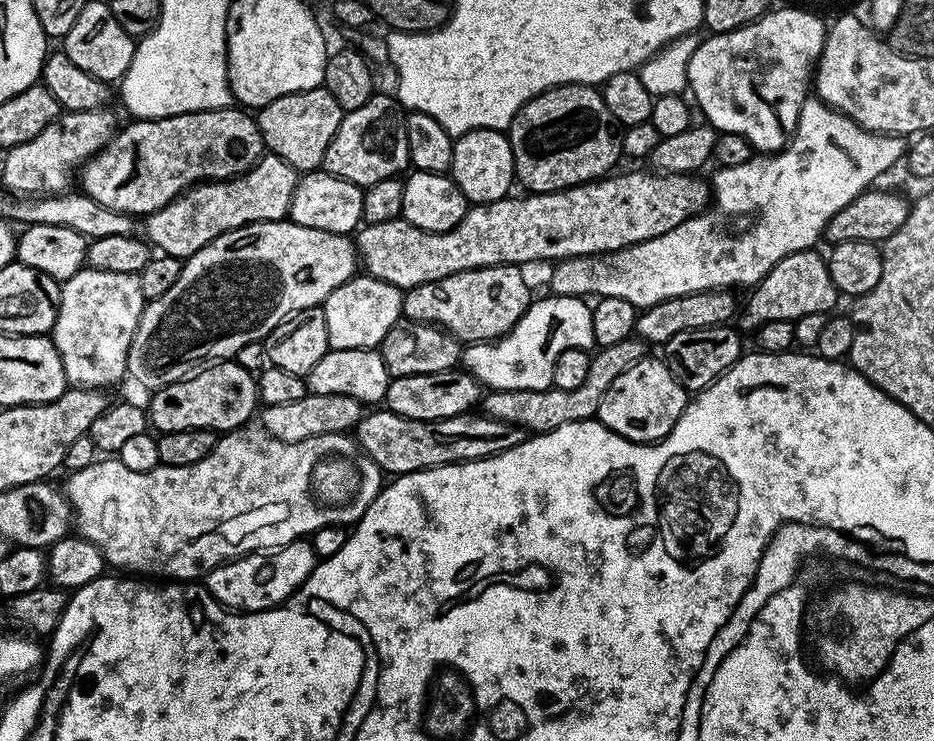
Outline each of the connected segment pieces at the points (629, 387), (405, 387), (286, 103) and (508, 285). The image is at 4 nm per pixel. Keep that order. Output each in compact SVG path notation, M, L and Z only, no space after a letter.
M645 358L634 362L634 366L626 370L626 374L618 374L618 378L610 382L610 386L602 394L596 416L600 423L622 438L635 440L638 444L650 444L663 440L670 434L670 430L684 413L689 399L688 389L680 385L674 374L670 374L663 359Z
M451 368L434 374L410 374L393 376L388 381L388 389L383 403L387 411L411 420L445 420L462 416L473 411L481 403L482 386L469 372Z
M327 88L286 94L255 113L256 125L271 155L282 158L297 173L315 172L323 165L324 155L340 125L342 109Z
M499 264L498 266L490 266L489 268L475 268L469 272L459 272L453 276L442 278L438 282L430 282L422 286L414 286L404 292L404 310L403 315L409 320L421 320L424 324L435 324L437 328L442 328L444 331L449 332L450 335L455 336L461 342L491 342L499 340L500 337L505 336L511 328L518 322L518 318L522 318L526 314L528 305L534 299L534 293L528 289L528 280L523 276L521 269L515 264Z

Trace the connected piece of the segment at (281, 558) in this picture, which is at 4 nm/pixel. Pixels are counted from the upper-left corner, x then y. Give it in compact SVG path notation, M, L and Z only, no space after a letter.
M301 538L267 554L249 554L219 564L208 572L206 587L213 599L229 610L263 612L266 608L283 604L296 589L301 588L317 563L318 557L311 543Z

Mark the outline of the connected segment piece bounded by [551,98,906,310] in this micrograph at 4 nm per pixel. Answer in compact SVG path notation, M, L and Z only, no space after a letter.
M806 99L798 114L796 132L783 152L753 155L752 159L742 162L742 166L720 168L717 176L711 177L710 211L691 216L686 222L674 226L674 230L641 244L631 244L620 252L559 261L553 267L556 269L552 272L551 291L557 296L626 298L626 302L643 310L682 294L710 292L714 288L732 290L735 284L754 286L782 258L815 249L820 236L822 240L825 235L830 218L834 218L838 210L850 206L854 198L869 191L883 172L890 171L905 156L905 137L868 132L851 116L837 112L823 100Z

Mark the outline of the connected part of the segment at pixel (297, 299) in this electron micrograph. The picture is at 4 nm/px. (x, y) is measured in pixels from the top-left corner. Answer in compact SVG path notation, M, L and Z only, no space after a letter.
M285 218L282 220L263 220L262 222L254 222L253 224L247 224L241 228L230 230L226 234L214 238L206 246L202 246L202 250L198 250L193 256L187 257L183 261L183 266L182 274L178 274L178 282L174 282L174 286L170 286L170 290L166 290L166 294L162 294L162 298L154 298L145 303L142 314L140 315L140 321L138 322L138 330L134 330L134 338L130 342L127 375L129 377L133 376L142 387L148 388L147 390L165 388L174 382L187 380L189 376L195 376L201 368L211 365L214 362L212 346L216 342L220 342L220 340L226 340L226 338L232 336L232 357L235 358L238 350L242 350L242 346L263 341L265 336L269 336L281 322L287 320L295 312L301 312L307 308L321 307L324 299L334 289L342 286L345 282L351 280L353 276L357 275L358 253L355 243L347 235L314 230L310 226L298 226L290 218Z

